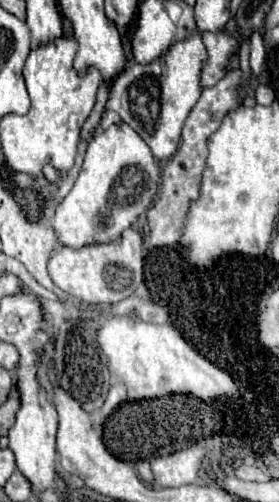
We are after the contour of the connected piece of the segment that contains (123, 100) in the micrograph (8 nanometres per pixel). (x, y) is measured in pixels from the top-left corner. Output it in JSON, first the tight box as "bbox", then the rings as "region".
{"bbox":[106,36,206,160],"region":[[[190,36],[176,42],[166,54],[152,64],[126,66],[126,72],[114,82],[106,110],[114,110],[120,118],[132,126],[138,136],[150,146],[158,160],[170,160],[180,144],[180,132],[188,112],[200,98],[200,72],[206,60],[206,48],[200,36]]]}

